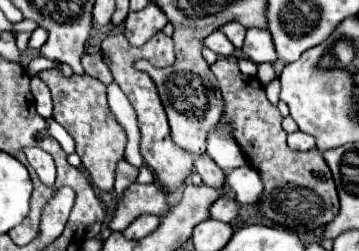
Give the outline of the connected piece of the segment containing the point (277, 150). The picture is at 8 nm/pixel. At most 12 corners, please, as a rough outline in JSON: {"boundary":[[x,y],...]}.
{"boundary":[[238,57],[210,65],[220,123],[262,177],[272,217],[298,235],[340,203],[318,149],[286,145],[278,107]]}

